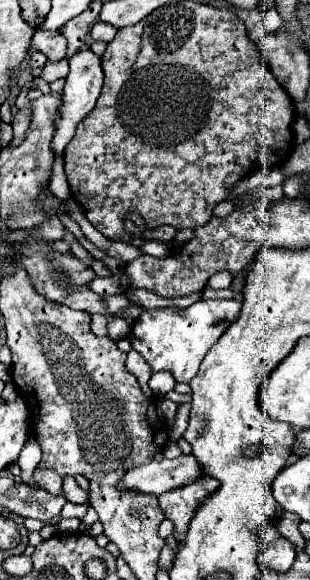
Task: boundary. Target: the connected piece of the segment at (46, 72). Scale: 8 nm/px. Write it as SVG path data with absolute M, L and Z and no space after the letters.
M67 59L59 61L59 63L45 63L43 71L41 71L41 79L47 83L53 83L57 79L65 79L69 73L69 63Z

